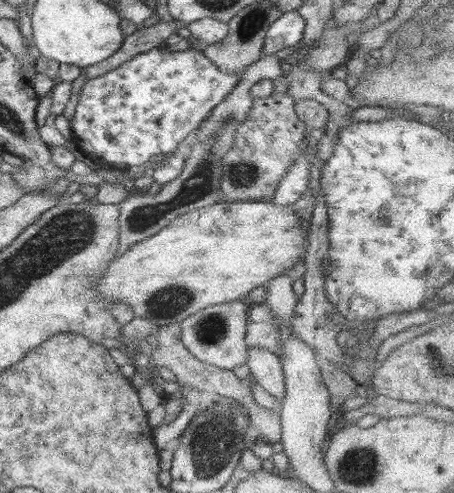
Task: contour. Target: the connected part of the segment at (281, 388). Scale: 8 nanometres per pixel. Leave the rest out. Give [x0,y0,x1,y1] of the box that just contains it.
[247,346,286,404]

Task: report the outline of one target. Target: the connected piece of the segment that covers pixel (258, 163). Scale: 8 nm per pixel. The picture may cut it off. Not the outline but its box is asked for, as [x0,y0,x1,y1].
[221,93,307,202]

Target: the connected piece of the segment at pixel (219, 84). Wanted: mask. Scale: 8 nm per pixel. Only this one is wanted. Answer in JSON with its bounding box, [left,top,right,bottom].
[72,47,240,172]

